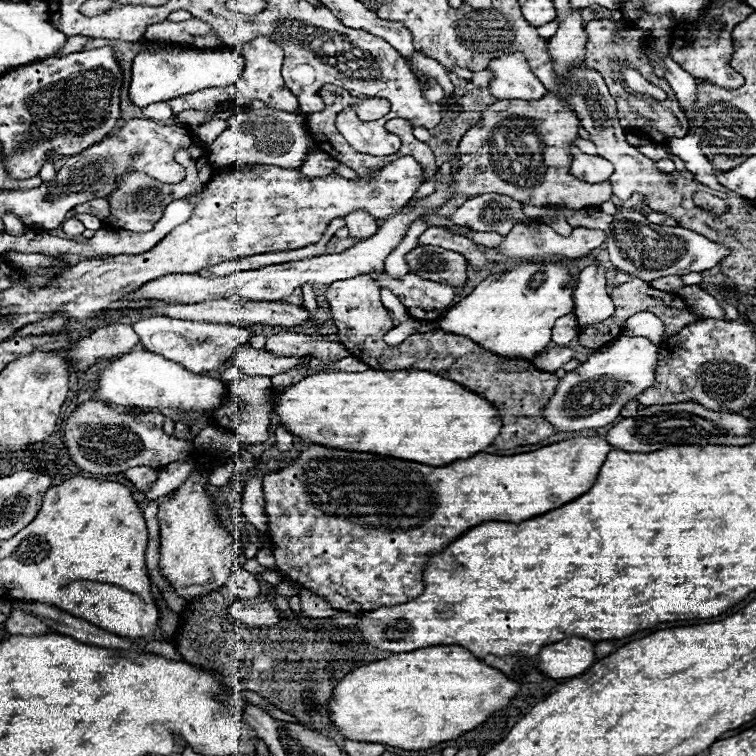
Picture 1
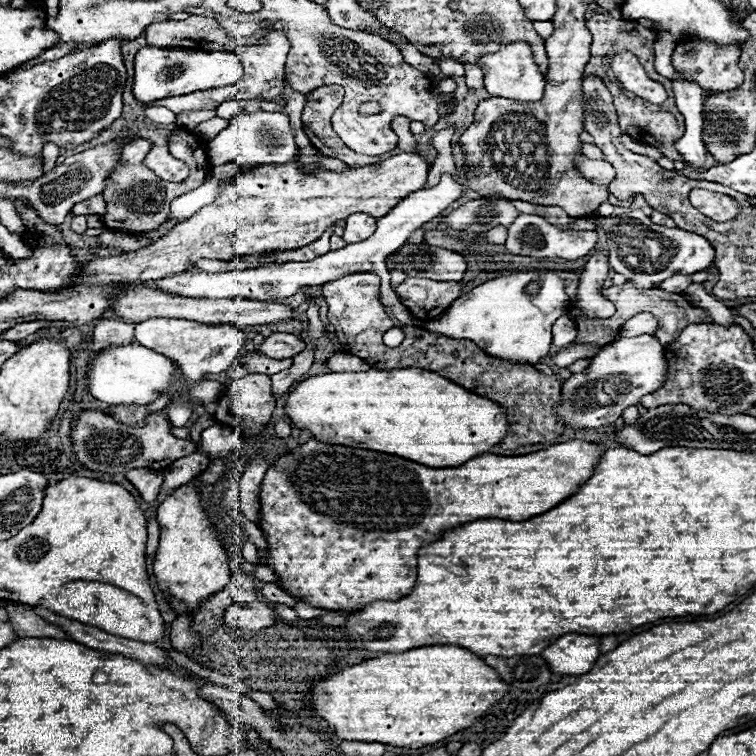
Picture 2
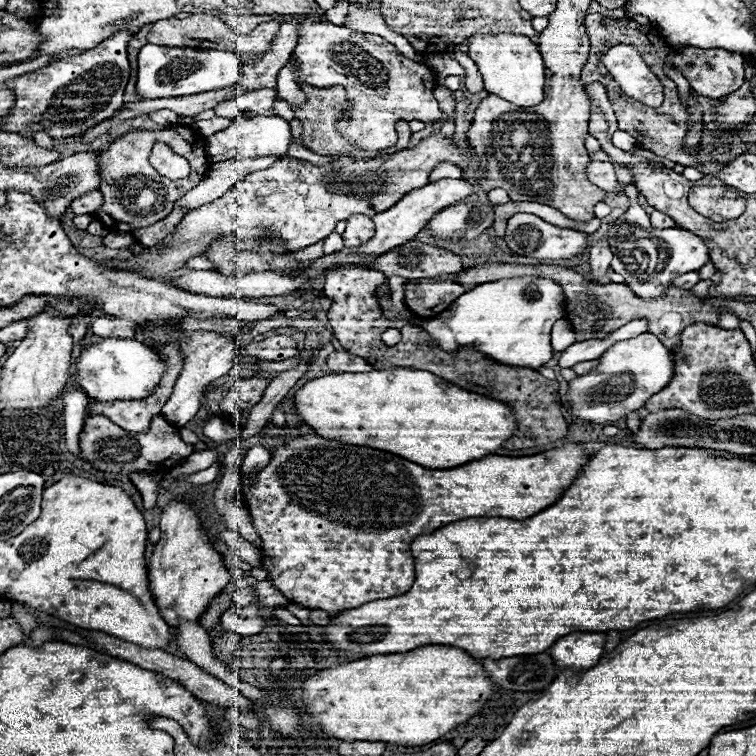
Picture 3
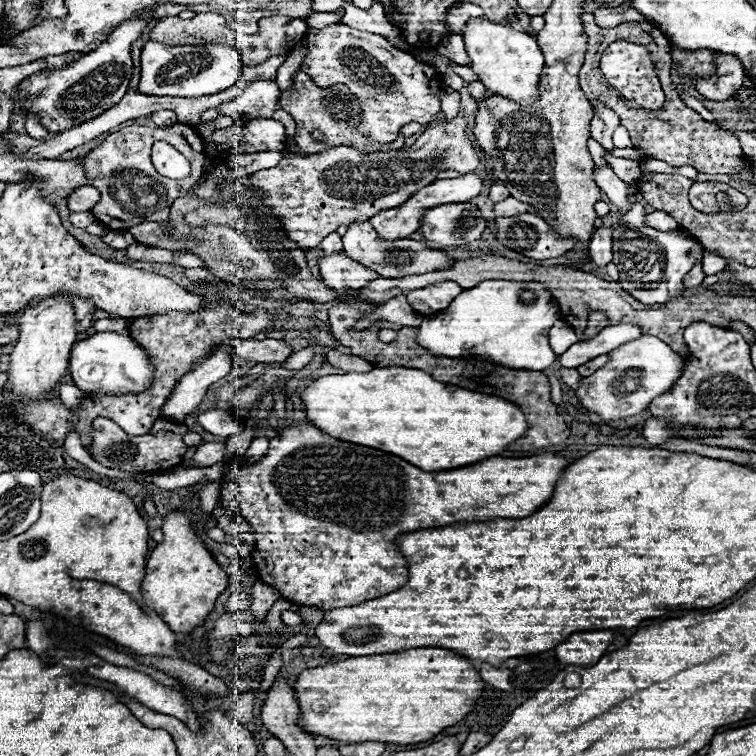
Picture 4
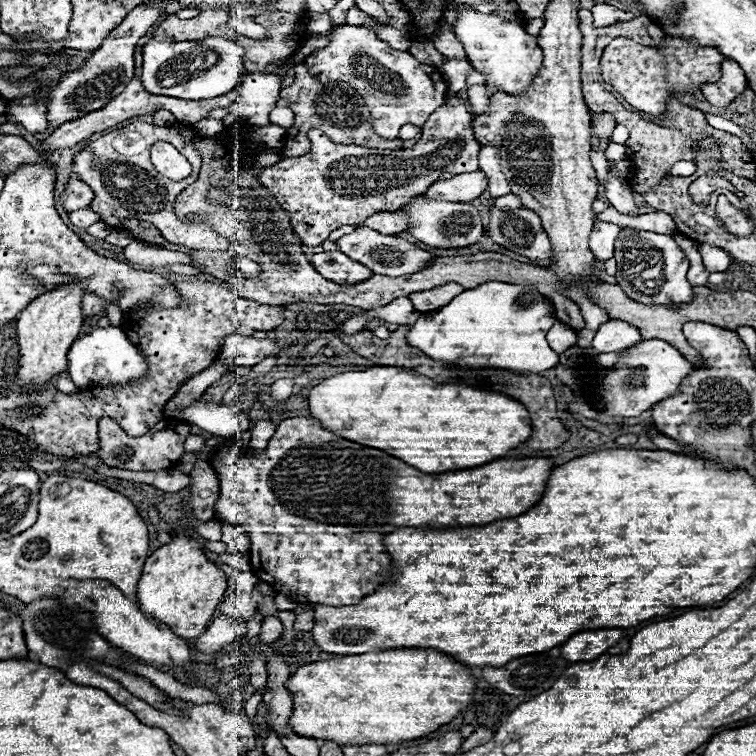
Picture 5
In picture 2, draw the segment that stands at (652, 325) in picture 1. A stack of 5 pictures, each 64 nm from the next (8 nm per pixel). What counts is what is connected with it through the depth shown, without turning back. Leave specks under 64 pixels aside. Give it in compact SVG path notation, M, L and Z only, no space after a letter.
M638 314L638 316L630 318L630 320L620 328L618 336L620 336L620 338L624 338L624 336L632 338L632 336L640 336L640 334L644 334L644 332L654 334L654 328L656 328L656 320L654 320L650 314Z

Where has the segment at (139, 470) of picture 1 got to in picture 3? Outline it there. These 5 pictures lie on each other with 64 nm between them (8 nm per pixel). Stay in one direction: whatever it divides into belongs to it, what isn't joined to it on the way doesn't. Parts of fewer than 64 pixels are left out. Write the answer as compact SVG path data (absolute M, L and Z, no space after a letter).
M132 472L130 480L136 484L136 488L142 492L144 498L144 508L154 508L156 506L156 494L158 494L158 484L162 480L162 474L150 474L150 472Z

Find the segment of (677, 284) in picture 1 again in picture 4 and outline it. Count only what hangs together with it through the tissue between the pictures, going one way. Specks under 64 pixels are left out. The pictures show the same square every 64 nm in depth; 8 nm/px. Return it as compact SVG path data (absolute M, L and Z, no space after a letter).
M698 262L698 264L694 264L692 270L684 276L684 286L686 286L686 288L696 288L696 286L702 284L704 278L706 278L706 274L702 272L702 264Z

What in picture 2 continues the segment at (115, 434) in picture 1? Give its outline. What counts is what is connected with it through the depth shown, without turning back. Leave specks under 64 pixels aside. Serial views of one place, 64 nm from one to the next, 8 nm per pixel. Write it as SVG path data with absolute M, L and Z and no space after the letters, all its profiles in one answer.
M84 410L76 428L70 432L72 448L78 460L94 470L94 472L108 472L108 474L124 474L132 468L150 468L150 470L164 470L174 460L180 460L188 454L196 452L196 444L176 438L170 432L170 422L162 414L150 414L146 418L144 428L130 428L114 418L110 418L102 410Z

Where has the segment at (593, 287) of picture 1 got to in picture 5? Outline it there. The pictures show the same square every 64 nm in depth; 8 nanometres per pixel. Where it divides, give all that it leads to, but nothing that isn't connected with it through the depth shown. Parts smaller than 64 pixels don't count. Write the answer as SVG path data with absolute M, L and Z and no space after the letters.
M596 220L594 228L590 232L590 250L598 260L608 260L614 254L614 242L618 234L622 234L624 228L618 224Z

